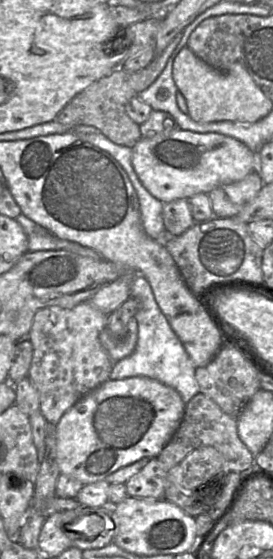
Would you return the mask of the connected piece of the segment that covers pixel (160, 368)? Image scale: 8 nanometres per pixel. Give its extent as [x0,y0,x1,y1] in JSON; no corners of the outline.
[109,273,200,404]

